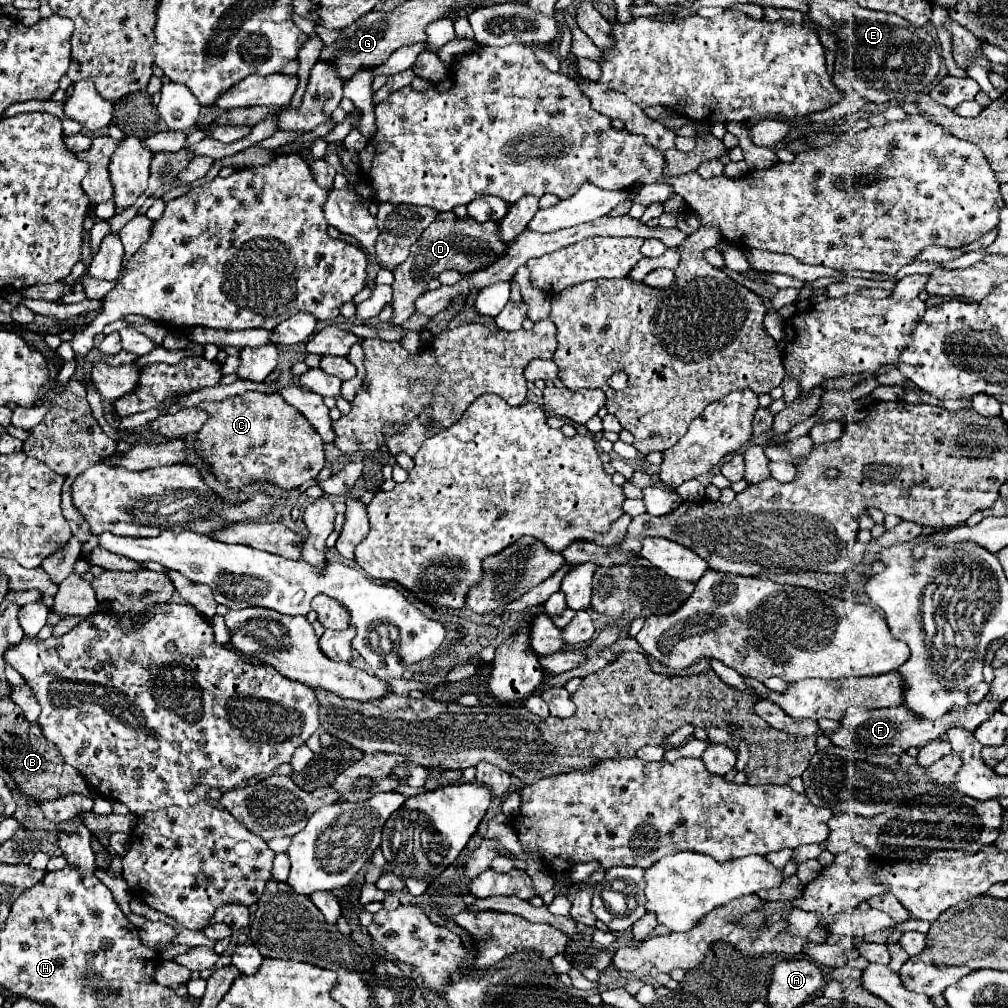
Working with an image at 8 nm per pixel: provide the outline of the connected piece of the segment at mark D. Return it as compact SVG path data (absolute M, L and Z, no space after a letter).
M439 212L435 222L425 228L417 244L411 248L411 256L393 272L395 276L393 302L391 302L393 316L389 324L401 326L415 312L413 302L423 294L425 284L431 278L439 276L443 270L457 270L461 274L469 274L469 272L477 272L479 268L485 268L487 264L491 264L491 260L503 256L503 248L507 248L507 244L499 244L499 240L495 240L495 228L497 222L479 224L471 218L457 220L453 212Z

